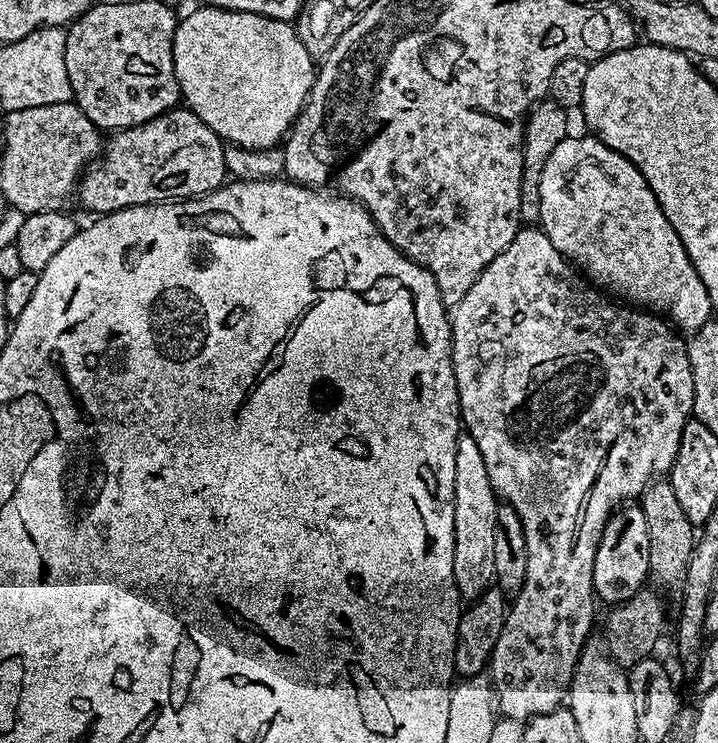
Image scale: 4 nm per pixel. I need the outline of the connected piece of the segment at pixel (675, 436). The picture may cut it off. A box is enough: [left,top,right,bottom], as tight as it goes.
[450,226,694,722]

